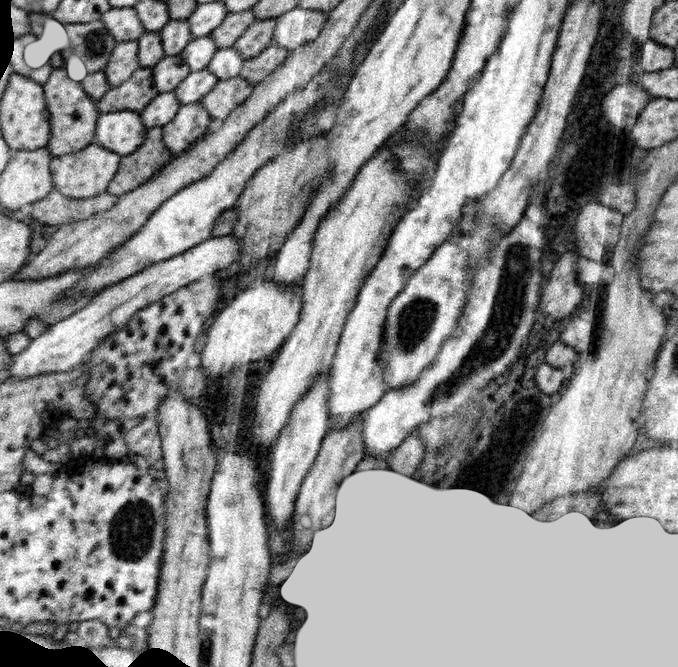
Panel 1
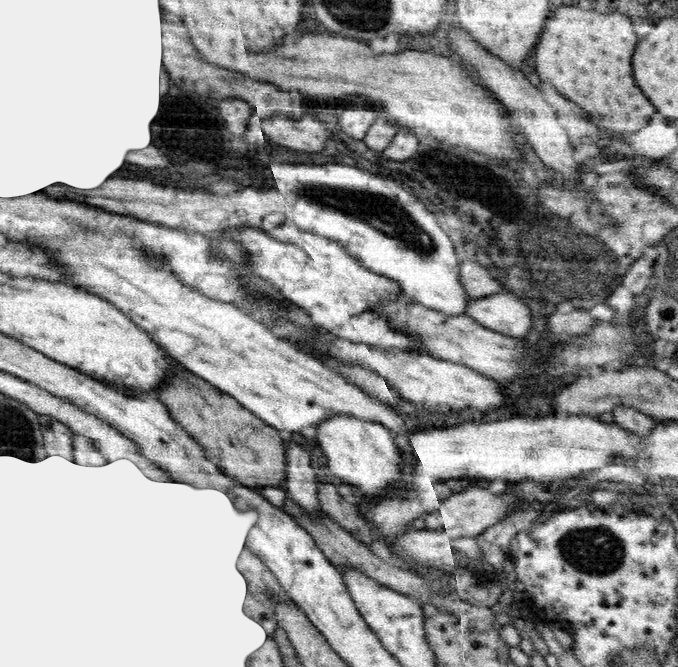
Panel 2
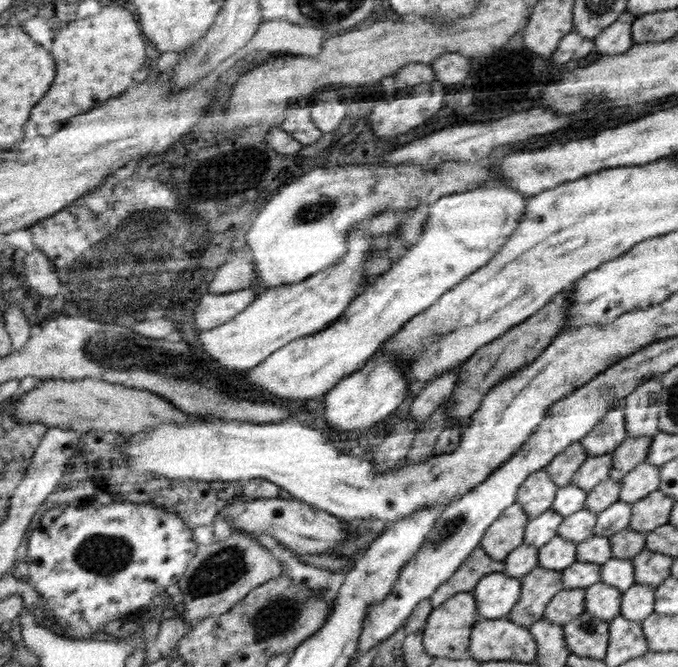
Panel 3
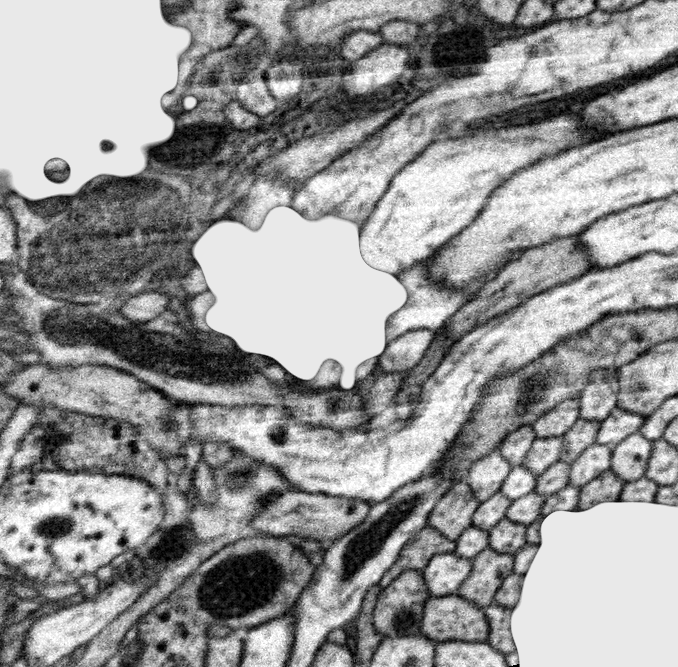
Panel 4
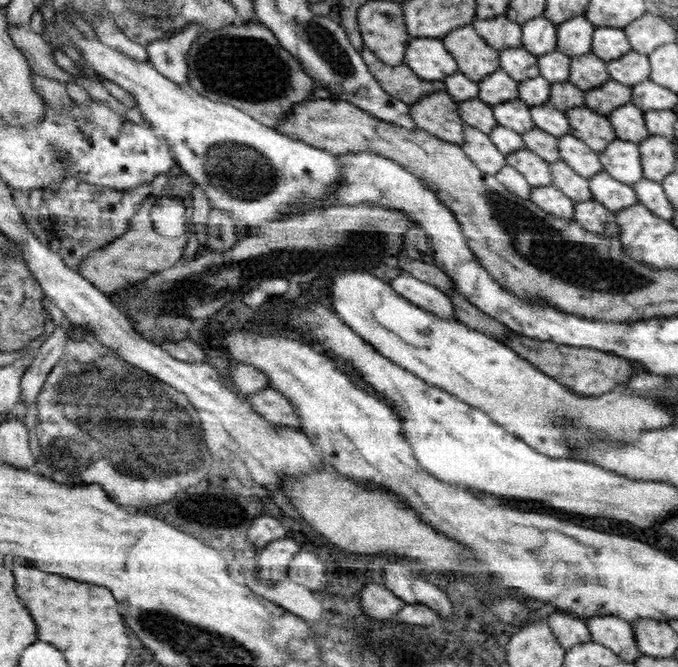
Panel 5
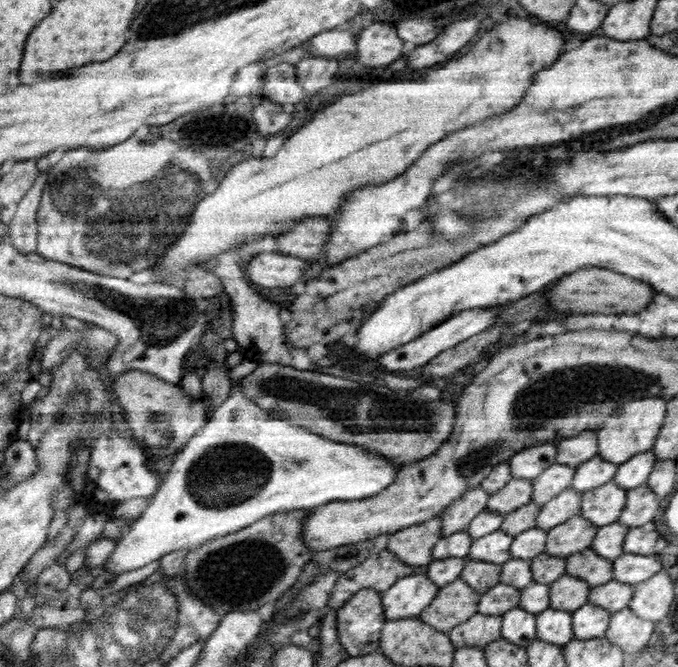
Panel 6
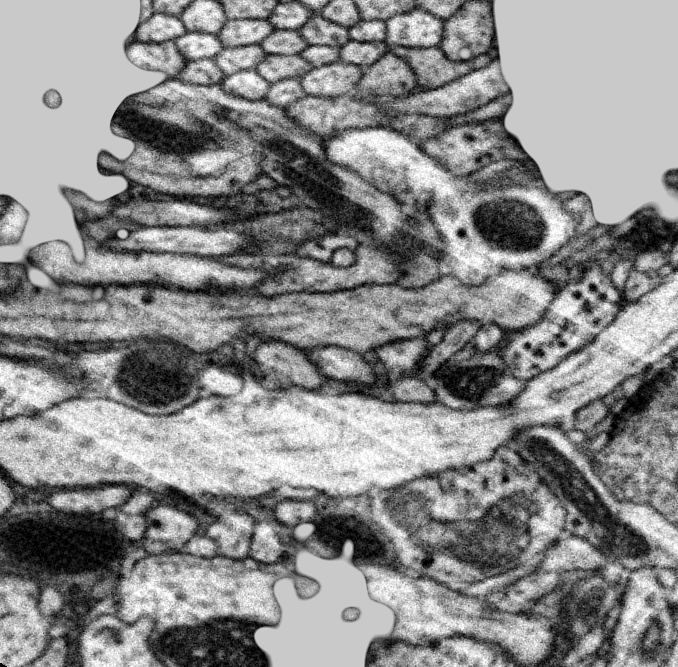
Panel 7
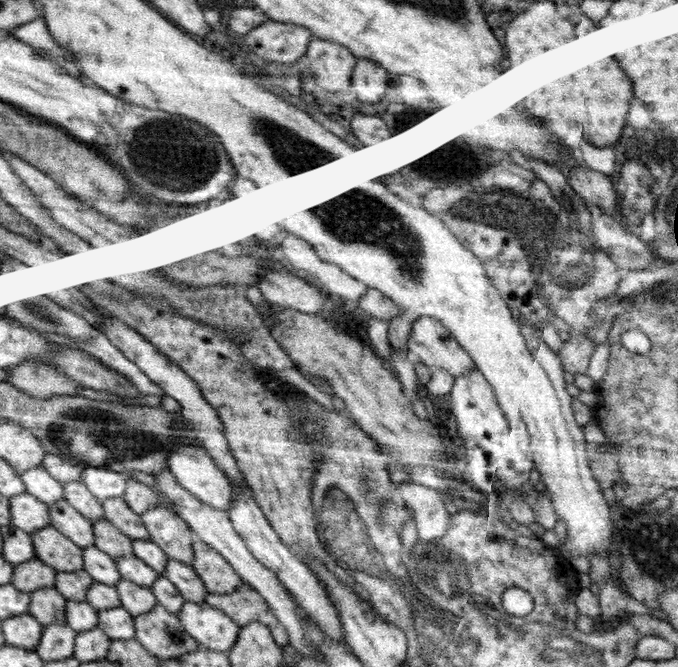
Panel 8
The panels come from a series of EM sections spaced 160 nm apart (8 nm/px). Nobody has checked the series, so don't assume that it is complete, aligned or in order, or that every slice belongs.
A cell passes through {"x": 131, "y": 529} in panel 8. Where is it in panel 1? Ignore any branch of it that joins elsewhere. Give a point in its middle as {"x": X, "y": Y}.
{"x": 258, "y": 36}

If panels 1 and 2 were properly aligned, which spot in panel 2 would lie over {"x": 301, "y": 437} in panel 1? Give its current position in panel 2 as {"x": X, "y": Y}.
{"x": 481, "y": 390}

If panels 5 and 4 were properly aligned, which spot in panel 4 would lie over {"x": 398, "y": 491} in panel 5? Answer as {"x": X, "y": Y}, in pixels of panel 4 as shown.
{"x": 379, "y": 148}

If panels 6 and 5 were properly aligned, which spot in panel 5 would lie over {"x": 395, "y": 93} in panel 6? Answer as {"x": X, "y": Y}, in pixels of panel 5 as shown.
{"x": 390, "y": 559}

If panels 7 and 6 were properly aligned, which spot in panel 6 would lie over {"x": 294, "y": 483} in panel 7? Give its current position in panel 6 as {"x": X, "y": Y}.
{"x": 287, "y": 145}

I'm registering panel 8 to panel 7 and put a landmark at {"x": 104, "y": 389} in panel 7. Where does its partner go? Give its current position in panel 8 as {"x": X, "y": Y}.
{"x": 142, "y": 119}

